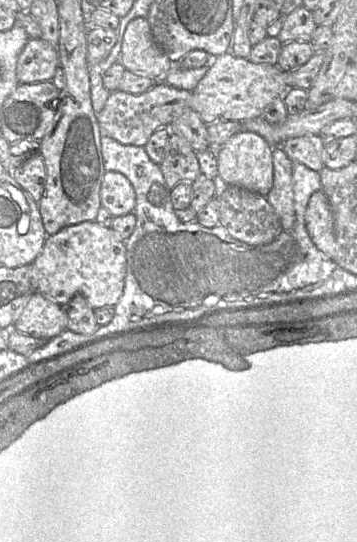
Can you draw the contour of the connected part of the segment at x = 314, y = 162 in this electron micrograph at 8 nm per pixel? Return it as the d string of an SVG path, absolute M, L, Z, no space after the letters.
M305 135L288 139L281 147L294 163L301 163L320 172L324 167L323 151L325 142L319 135Z

